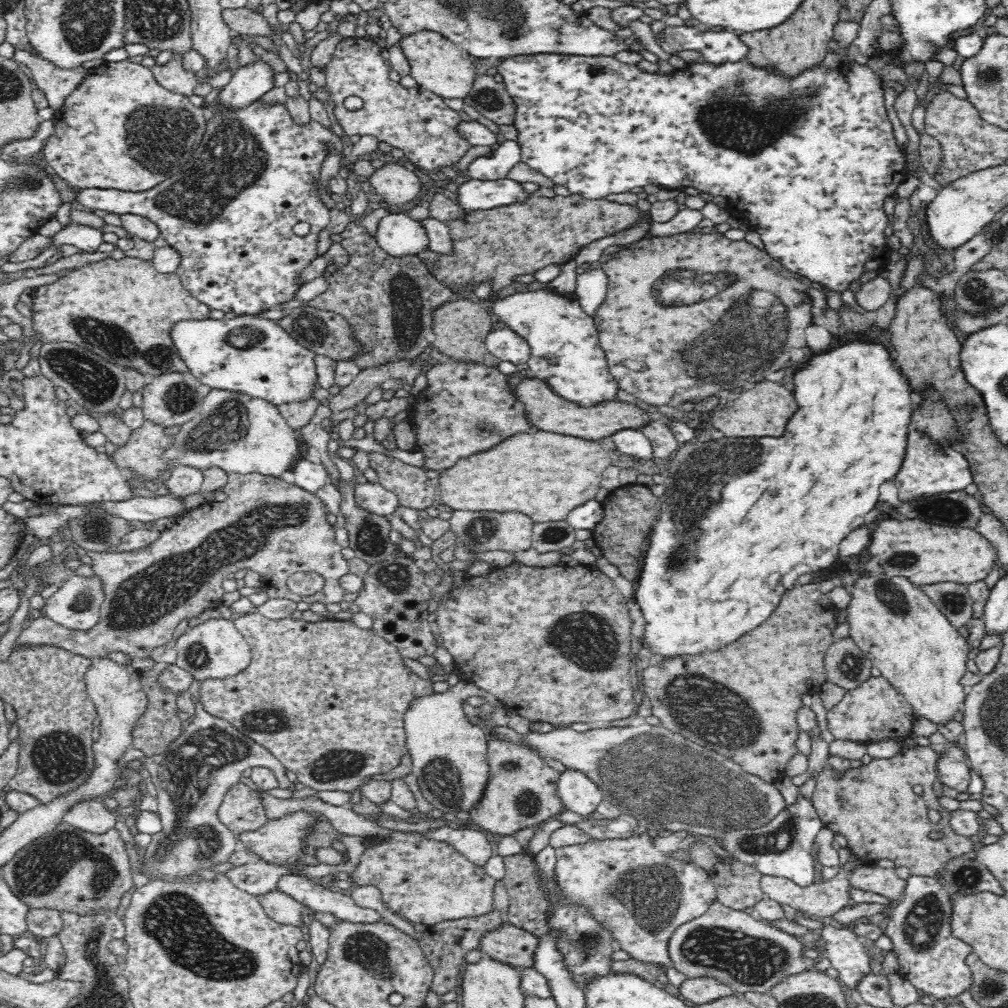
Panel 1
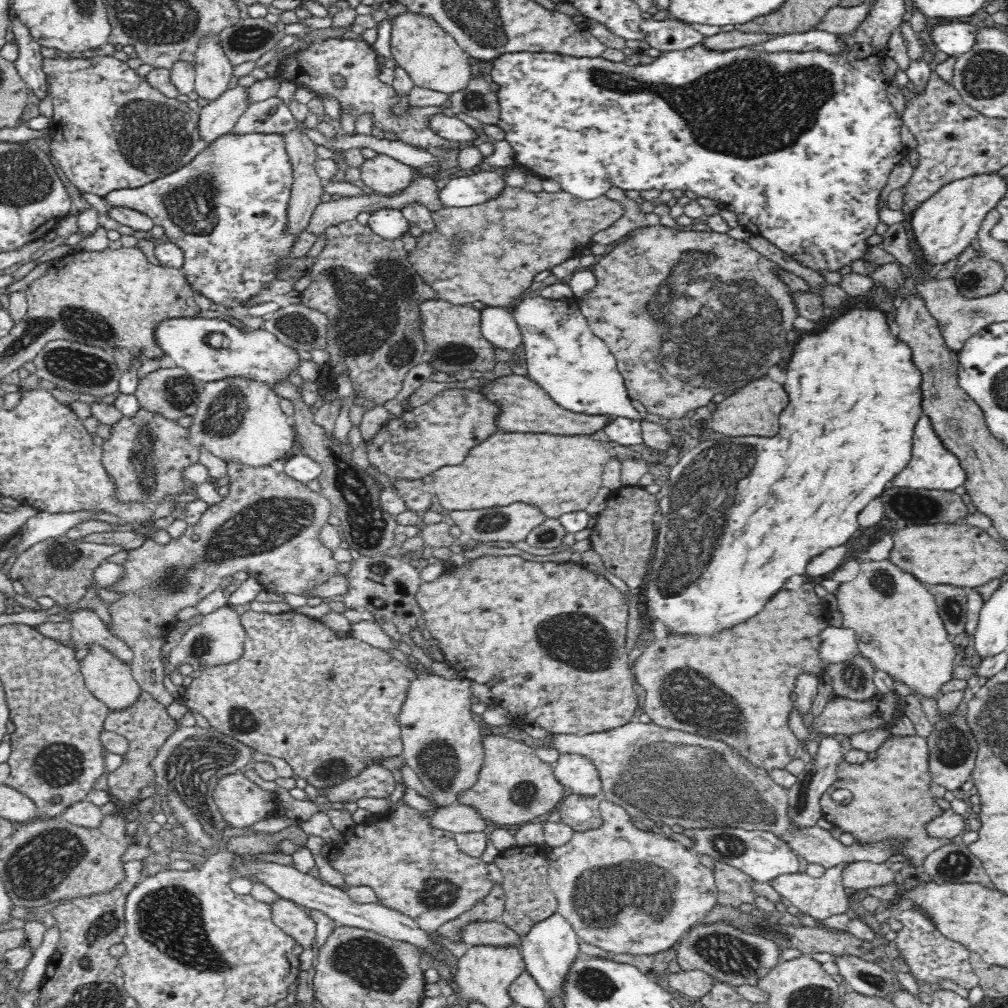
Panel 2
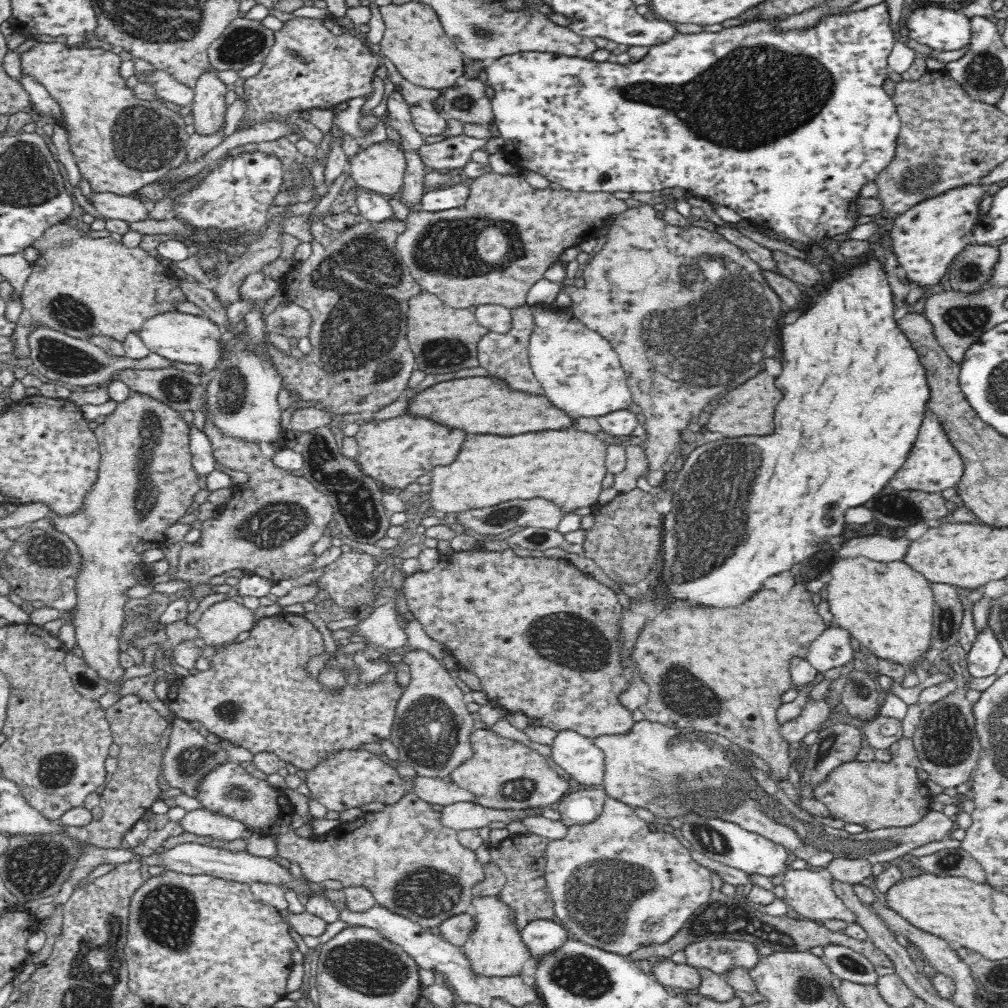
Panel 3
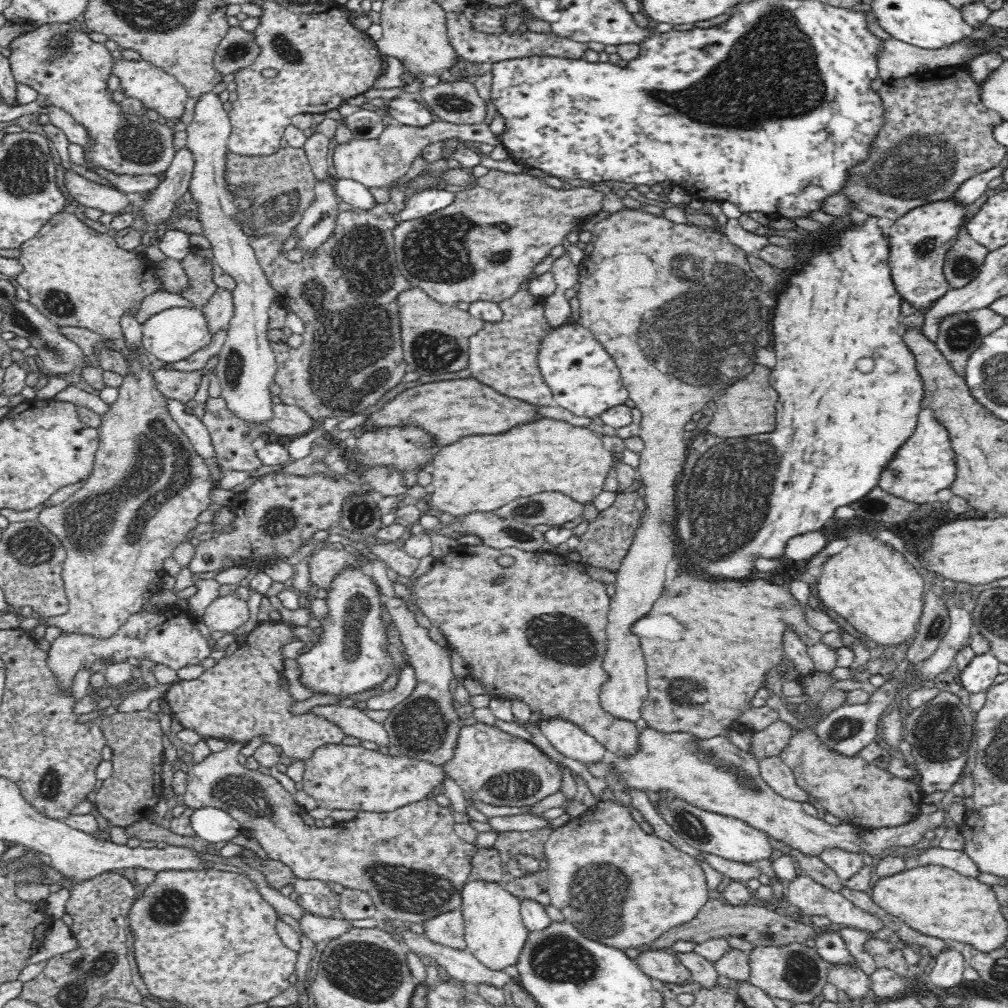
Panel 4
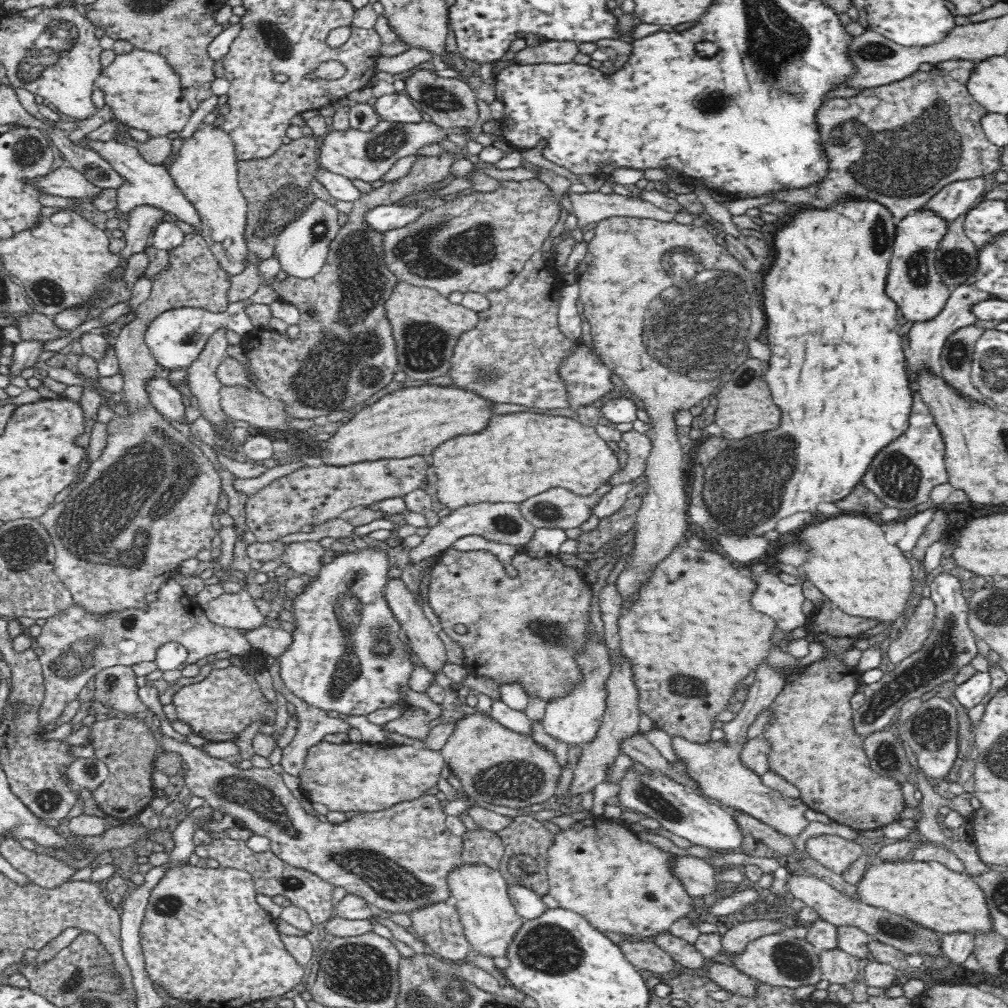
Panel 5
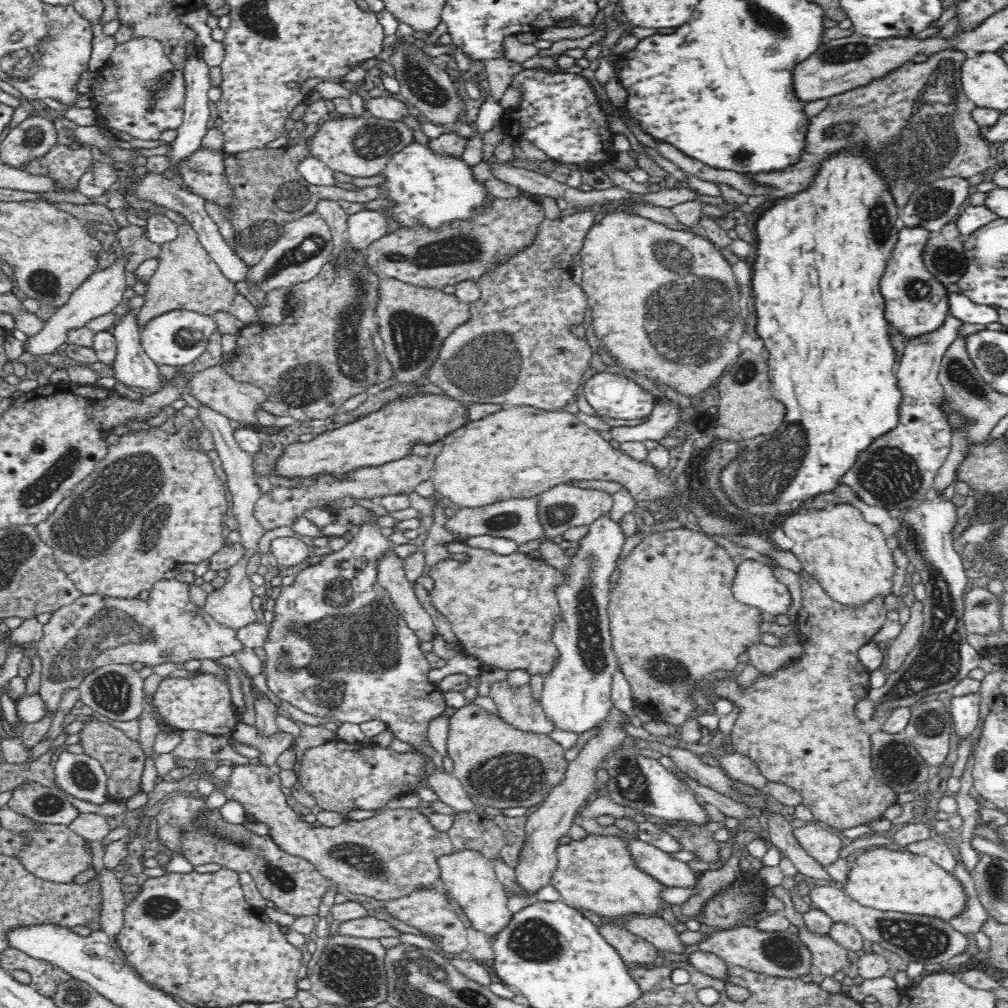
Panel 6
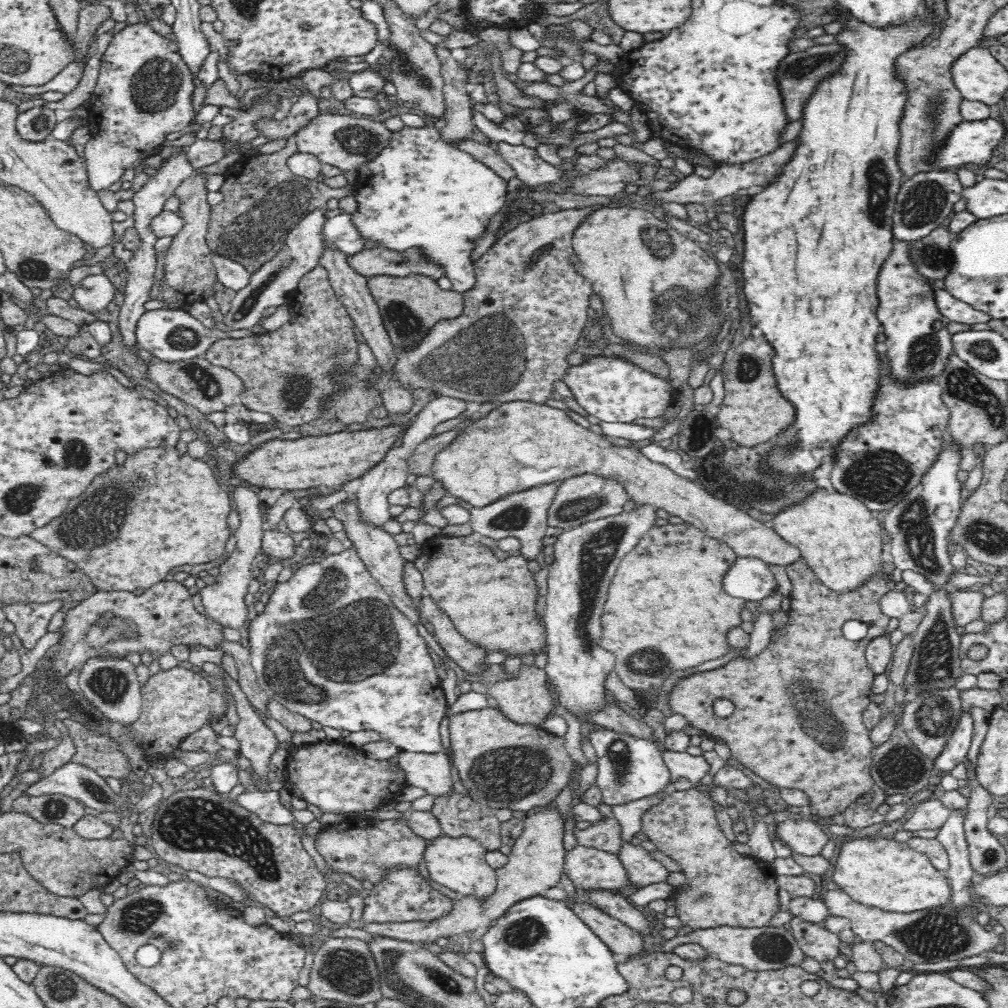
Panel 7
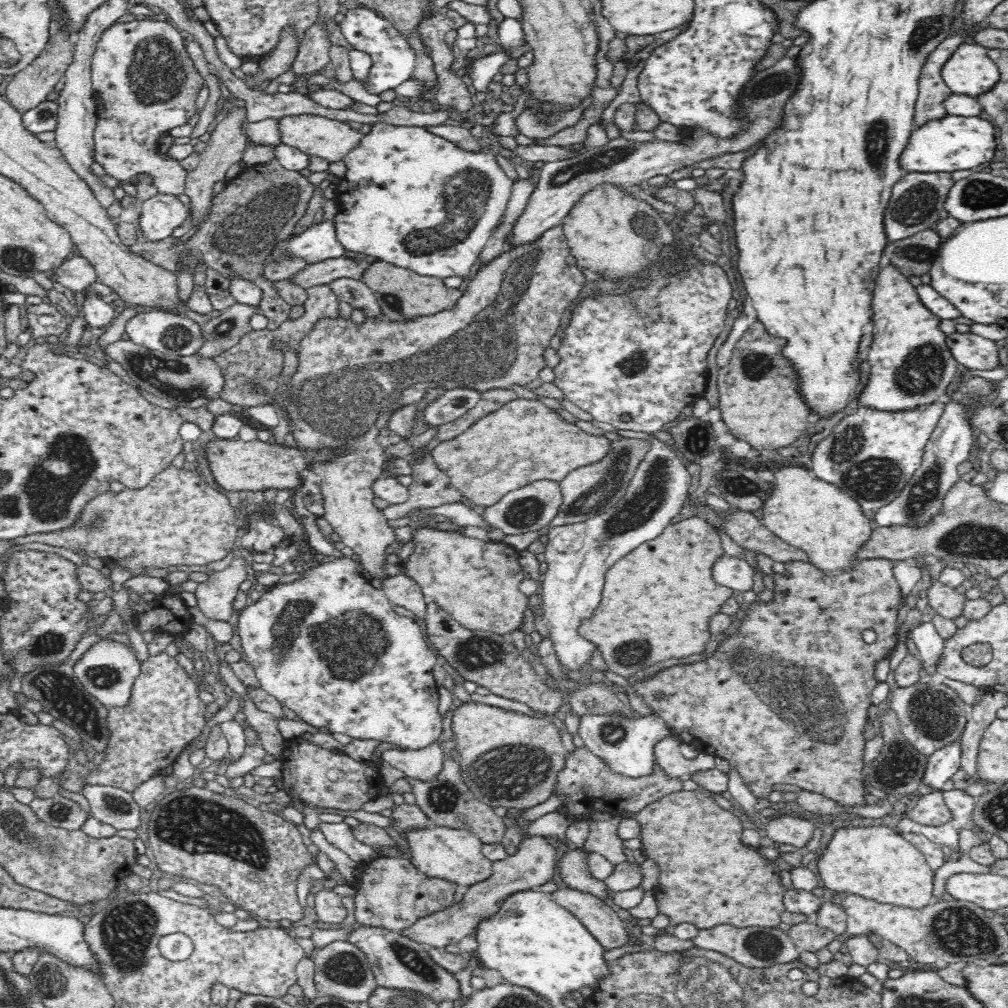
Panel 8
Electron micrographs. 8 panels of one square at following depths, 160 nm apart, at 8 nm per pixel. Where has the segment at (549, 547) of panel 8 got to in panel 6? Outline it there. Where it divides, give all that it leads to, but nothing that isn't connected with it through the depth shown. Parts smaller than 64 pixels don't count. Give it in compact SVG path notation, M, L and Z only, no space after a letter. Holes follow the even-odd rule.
M608 514L597 518L588 525L587 533L576 542L572 542L574 554L568 556L568 564L560 570L562 582L554 586L554 594L560 605L560 620L552 626L550 638L559 650L558 658L552 664L552 670L543 675L543 689L541 705L544 712L557 728L566 732L582 734L594 726L600 725L609 716L613 707L611 701L612 675L617 669L618 659L612 650L612 635L609 627L607 608L609 604L609 591L612 586L610 577L618 568L618 559L622 552L626 536L619 521L612 521Z

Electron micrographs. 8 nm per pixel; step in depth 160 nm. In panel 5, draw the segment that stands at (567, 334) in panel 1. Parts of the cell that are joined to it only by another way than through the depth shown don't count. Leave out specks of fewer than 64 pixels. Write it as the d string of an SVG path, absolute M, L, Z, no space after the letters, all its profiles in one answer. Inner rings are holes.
M581 341L573 349L574 354L560 368L560 376L566 381L567 396L575 409L598 398L602 400L614 390L614 385L610 381L611 371L599 356L592 354Z

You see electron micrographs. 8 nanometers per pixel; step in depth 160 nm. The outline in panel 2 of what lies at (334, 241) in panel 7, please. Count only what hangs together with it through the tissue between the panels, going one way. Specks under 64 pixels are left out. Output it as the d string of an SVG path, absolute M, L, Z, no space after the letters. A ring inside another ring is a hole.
M480 170L470 176L456 177L446 182L446 188L438 191L438 199L444 207L482 204L488 198L502 192L504 184L504 179L494 171Z

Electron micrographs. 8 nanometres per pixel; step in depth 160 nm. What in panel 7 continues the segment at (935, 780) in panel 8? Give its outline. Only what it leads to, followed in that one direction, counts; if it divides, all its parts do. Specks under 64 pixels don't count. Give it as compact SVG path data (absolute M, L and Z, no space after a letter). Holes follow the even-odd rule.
M964 711L956 728L951 732L946 746L944 746L942 752L934 759L933 767L937 771L944 773L944 775L950 775L951 771L958 764L964 762L970 748L970 741L972 740L972 730L974 730L972 716Z

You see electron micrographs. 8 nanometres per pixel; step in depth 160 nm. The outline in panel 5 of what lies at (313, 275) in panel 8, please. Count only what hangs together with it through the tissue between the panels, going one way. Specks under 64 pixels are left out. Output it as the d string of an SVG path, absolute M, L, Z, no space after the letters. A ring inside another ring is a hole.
M538 178L521 181L501 181L501 187L495 191L482 192L472 190L470 192L461 193L452 197L442 206L438 206L432 210L425 210L422 214L417 216L416 220L410 222L410 224L406 226L383 232L382 249L384 249L384 263L386 263L388 270L397 276L399 281L410 283L412 286L433 289L444 296L448 296L452 292L474 292L484 295L488 292L504 288L504 286L524 268L524 264L528 258L530 258L536 250L540 250L542 244L546 242L550 230L552 230L554 224L558 222L558 214L560 214L560 206L556 203L552 190Z

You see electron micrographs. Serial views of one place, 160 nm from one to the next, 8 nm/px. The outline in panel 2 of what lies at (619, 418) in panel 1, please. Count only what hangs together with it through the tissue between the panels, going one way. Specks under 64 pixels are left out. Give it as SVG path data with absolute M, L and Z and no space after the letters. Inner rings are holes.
M506 375L490 382L484 382L479 387L475 388L478 393L482 393L488 401L496 403L498 405L498 414L494 416L495 424L502 433L547 433L561 436L573 436L573 435L594 435L598 430L603 430L611 421L612 417L600 416L600 415L588 415L582 413L575 413L570 410L563 409L560 405L556 404L552 400L552 397L546 393L546 391L536 382L530 380L527 376L523 375Z

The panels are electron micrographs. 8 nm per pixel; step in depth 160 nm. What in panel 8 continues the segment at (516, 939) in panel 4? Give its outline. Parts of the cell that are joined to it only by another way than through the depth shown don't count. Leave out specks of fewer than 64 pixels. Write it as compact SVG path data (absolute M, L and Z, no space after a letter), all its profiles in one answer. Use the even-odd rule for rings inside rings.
M434 825L402 831L408 843L408 853L412 857L410 862L428 876L445 878L450 882L469 887L480 880L486 880L492 874L494 862L482 853L483 843L469 830Z

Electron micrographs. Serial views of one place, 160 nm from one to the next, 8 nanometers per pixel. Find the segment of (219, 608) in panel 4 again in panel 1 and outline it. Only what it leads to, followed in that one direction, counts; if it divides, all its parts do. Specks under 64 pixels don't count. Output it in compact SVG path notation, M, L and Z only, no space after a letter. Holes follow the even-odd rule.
M210 618L190 627L177 639L175 664L187 670L194 678L226 678L238 674L250 664L251 646L237 629L233 618Z

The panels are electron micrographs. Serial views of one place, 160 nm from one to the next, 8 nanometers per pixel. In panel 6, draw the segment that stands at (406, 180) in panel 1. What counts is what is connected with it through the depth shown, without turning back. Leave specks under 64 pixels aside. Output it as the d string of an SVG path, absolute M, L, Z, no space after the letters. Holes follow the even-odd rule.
M343 116L324 121L314 136L306 141L312 157L327 164L333 172L351 177L368 178L382 172L386 162L414 140L412 130L406 121L391 121L374 116Z

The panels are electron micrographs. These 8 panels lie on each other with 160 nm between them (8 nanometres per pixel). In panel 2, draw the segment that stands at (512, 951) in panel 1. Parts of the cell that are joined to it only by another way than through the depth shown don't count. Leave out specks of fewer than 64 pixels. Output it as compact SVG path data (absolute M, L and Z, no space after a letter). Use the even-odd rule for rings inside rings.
M473 921L460 931L460 940L471 946L476 946L476 944L491 944L492 946L516 944L519 947L521 936L507 928L501 921Z

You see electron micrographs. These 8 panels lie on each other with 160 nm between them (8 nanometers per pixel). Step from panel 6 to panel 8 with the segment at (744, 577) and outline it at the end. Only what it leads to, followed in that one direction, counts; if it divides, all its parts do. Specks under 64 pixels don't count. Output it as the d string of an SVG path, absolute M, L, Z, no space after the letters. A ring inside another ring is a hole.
M722 552L711 570L712 578L722 586L746 592L754 584L754 572L746 559Z

